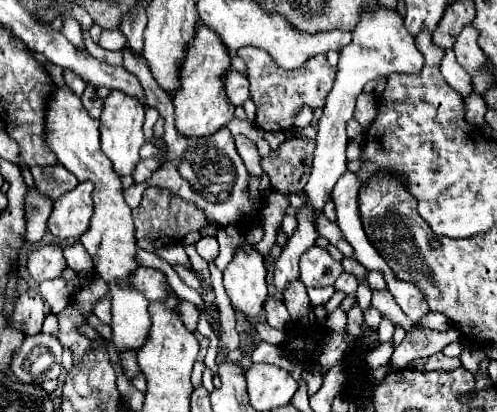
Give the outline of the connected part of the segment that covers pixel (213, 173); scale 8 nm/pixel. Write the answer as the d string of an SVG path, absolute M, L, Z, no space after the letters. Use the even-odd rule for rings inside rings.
M124 48L124 68L132 74L138 76L144 94L146 94L146 102L148 106L158 108L160 116L164 116L166 126L164 126L164 142L168 146L168 160L164 166L160 166L152 178L146 184L132 184L130 188L124 190L124 200L128 202L130 208L136 208L142 200L142 192L148 186L160 186L160 188L168 188L172 194L180 196L186 202L196 204L206 220L218 224L220 228L226 226L246 226L252 228L256 222L260 222L260 210L262 204L260 202L252 202L250 200L250 190L248 190L248 170L242 162L242 158L236 152L234 146L234 138L230 134L228 128L222 128L220 134L212 134L208 140L206 138L182 138L176 128L174 128L174 106L172 106L172 98L168 92L164 92L160 88L158 82L154 82L148 66L144 66L142 60L136 60L130 52L130 48ZM180 164L188 164L194 172L194 180L186 180L180 174Z

